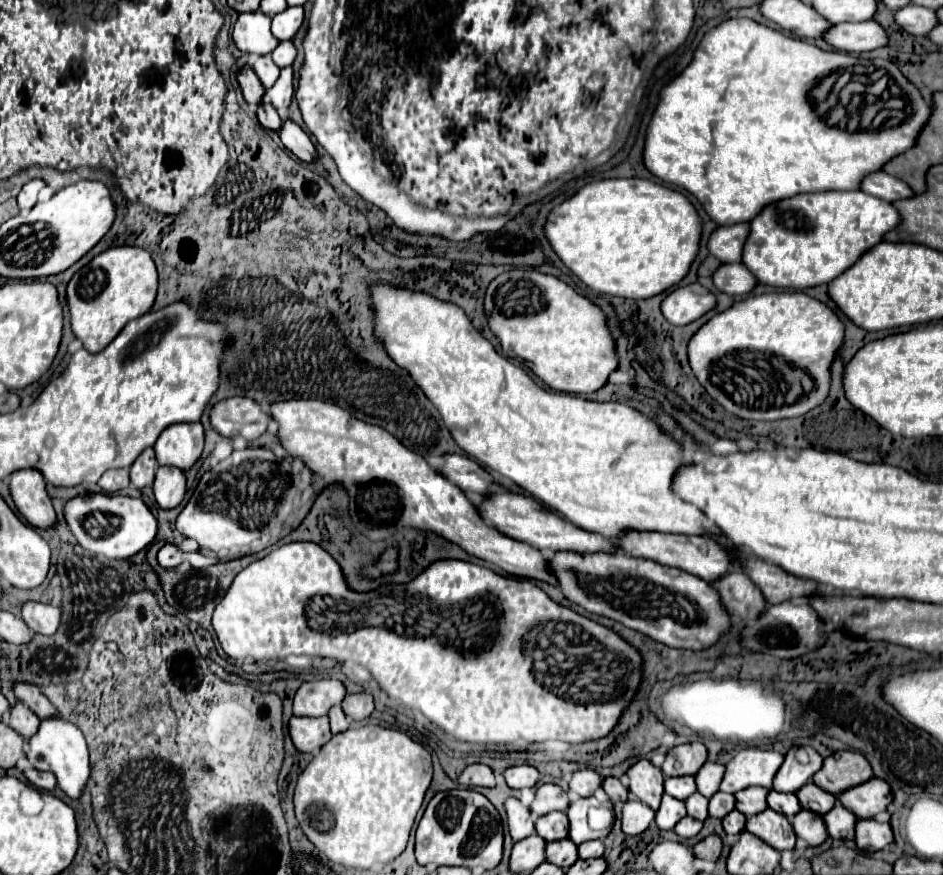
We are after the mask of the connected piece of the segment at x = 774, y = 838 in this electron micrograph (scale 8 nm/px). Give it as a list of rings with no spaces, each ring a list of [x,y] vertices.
[[[765,810],[761,814],[751,816],[747,820],[745,830],[759,836],[763,842],[773,846],[775,850],[793,850],[797,842],[797,836],[787,816],[775,810]]]

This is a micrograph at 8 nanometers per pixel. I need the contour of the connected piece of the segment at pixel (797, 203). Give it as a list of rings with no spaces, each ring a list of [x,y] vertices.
[[[815,192],[799,194],[795,198],[781,200],[767,206],[755,220],[751,220],[751,234],[743,250],[743,264],[757,276],[761,284],[777,288],[795,288],[805,290],[821,284],[829,284],[851,268],[867,250],[883,242],[883,236],[899,226],[899,210],[881,198],[857,192]]]

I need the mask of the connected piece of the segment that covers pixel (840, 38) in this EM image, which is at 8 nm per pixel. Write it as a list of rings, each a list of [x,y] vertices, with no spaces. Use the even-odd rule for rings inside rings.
[[[859,22],[859,24],[835,24],[827,34],[825,40],[835,46],[835,50],[843,52],[871,52],[875,48],[883,48],[889,42],[887,30],[875,22]]]

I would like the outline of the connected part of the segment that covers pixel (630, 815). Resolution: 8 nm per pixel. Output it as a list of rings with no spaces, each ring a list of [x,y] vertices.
[[[631,796],[623,808],[623,832],[637,836],[643,834],[655,820],[655,810]]]

